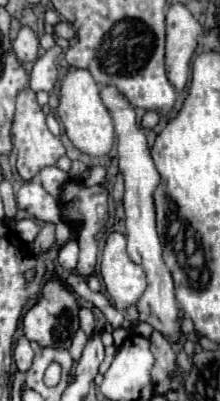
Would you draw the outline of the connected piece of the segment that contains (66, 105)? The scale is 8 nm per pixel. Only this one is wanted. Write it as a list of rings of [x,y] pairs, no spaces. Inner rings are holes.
[[[69,70],[61,80],[61,102],[57,108],[59,120],[65,126],[69,140],[79,148],[83,154],[89,156],[105,156],[109,154],[115,142],[115,124],[113,116],[101,100],[101,92],[93,76],[85,70]]]

